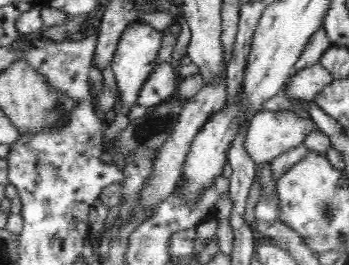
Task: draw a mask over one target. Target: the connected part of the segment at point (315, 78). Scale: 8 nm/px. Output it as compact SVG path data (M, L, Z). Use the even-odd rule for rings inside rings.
M315 63L292 74L284 90L288 98L311 102L333 81L332 74L322 64Z

